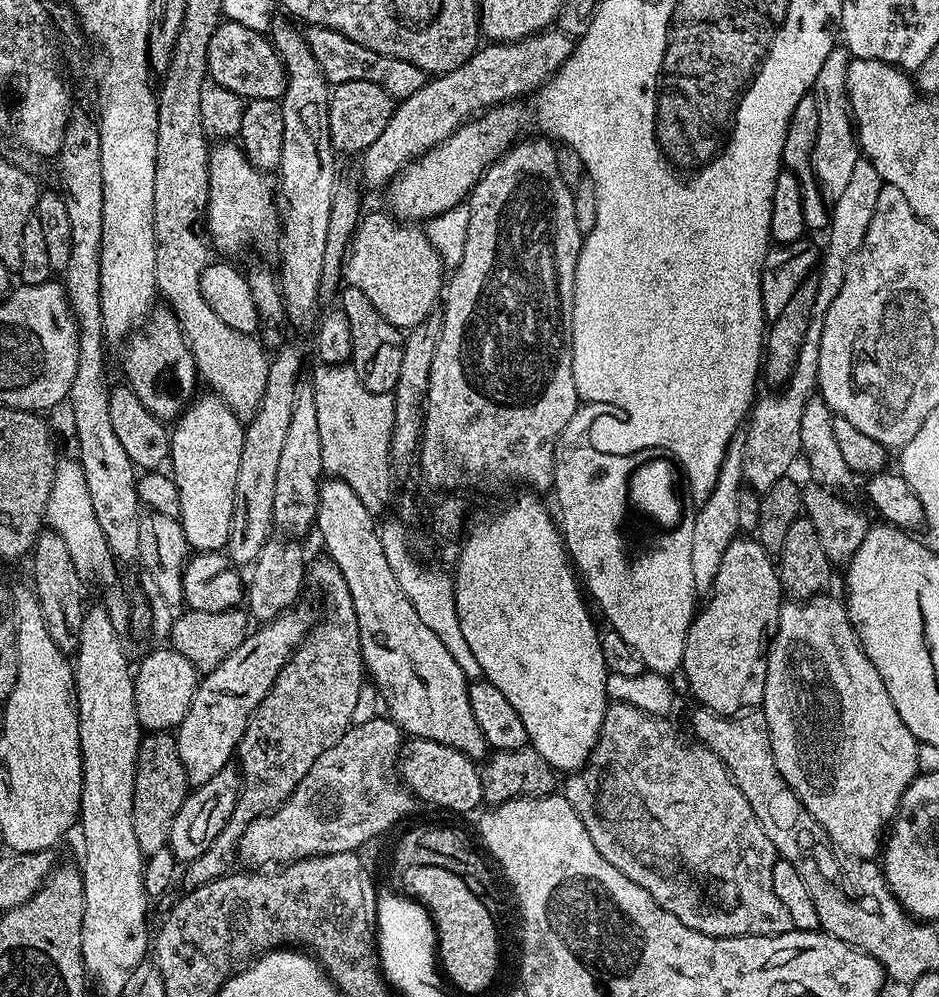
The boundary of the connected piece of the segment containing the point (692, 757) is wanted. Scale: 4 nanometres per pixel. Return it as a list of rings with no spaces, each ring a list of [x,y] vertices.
[[[615,702],[609,703],[604,711],[604,721],[600,727],[600,737],[594,746],[592,756],[583,768],[577,768],[575,772],[563,781],[562,794],[574,806],[578,818],[582,818],[582,826],[586,826],[586,832],[590,834],[590,840],[594,846],[598,846],[598,854],[610,862],[610,866],[618,866],[630,882],[638,882],[642,890],[646,890],[662,910],[670,910],[678,922],[686,922],[694,930],[711,936],[777,936],[793,931],[790,922],[790,913],[786,906],[782,906],[778,894],[774,894],[774,866],[777,862],[776,847],[770,838],[766,838],[766,830],[754,818],[754,810],[750,810],[750,802],[746,802],[746,794],[738,790],[738,786],[732,781],[732,775],[728,773],[728,767],[719,760],[709,748],[705,748],[699,742],[684,744],[682,737],[676,733],[676,728],[671,724],[671,719],[663,716],[647,716],[642,710],[634,706],[626,706]]]

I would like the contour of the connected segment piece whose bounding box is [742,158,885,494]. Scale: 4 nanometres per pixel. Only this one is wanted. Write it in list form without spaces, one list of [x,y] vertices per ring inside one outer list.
[[[862,158],[854,162],[854,170],[850,173],[847,185],[831,205],[826,229],[828,245],[824,248],[824,256],[822,252],[818,260],[818,298],[814,298],[814,314],[810,318],[810,327],[806,329],[806,342],[802,342],[802,350],[798,350],[798,360],[794,362],[794,374],[790,374],[787,384],[779,390],[769,391],[772,392],[769,396],[761,395],[750,408],[750,419],[747,421],[744,436],[742,474],[745,485],[756,492],[763,494],[766,490],[770,490],[770,486],[774,486],[774,482],[785,479],[791,473],[788,471],[791,470],[796,456],[798,460],[801,455],[802,410],[806,402],[813,399],[818,388],[816,382],[818,350],[822,342],[824,315],[830,308],[830,302],[838,296],[850,258],[862,244],[862,238],[866,238],[866,230],[870,230],[870,222],[878,206],[878,194],[882,194],[884,186],[885,182],[878,174],[878,170],[868,159]]]

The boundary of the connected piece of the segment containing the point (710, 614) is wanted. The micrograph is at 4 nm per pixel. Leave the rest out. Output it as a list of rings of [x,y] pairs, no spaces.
[[[737,538],[730,542],[730,546],[726,546],[726,554],[722,554],[722,566],[718,566],[718,574],[712,580],[710,595],[712,597],[709,598],[708,605],[705,608],[703,605],[695,613],[688,631],[682,671],[688,679],[688,692],[696,695],[697,705],[717,712],[719,716],[735,716],[764,703],[768,673],[768,645],[772,633],[778,626],[782,603],[777,565],[759,540]]]

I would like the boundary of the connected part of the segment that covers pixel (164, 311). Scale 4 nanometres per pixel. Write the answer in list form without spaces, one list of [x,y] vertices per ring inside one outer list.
[[[153,307],[138,330],[131,333],[126,347],[123,379],[128,387],[138,394],[138,402],[142,402],[150,414],[165,422],[175,421],[197,395],[198,373],[192,350],[184,343],[180,323],[171,308]]]

